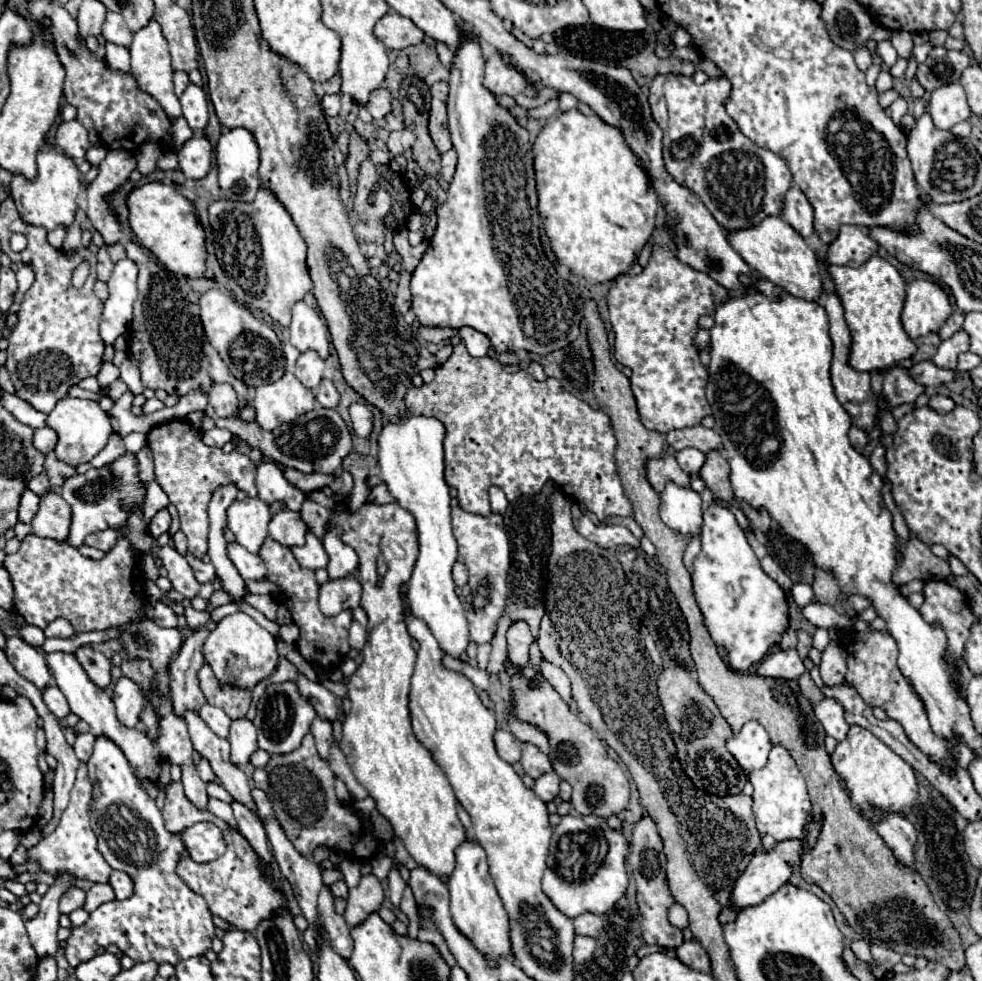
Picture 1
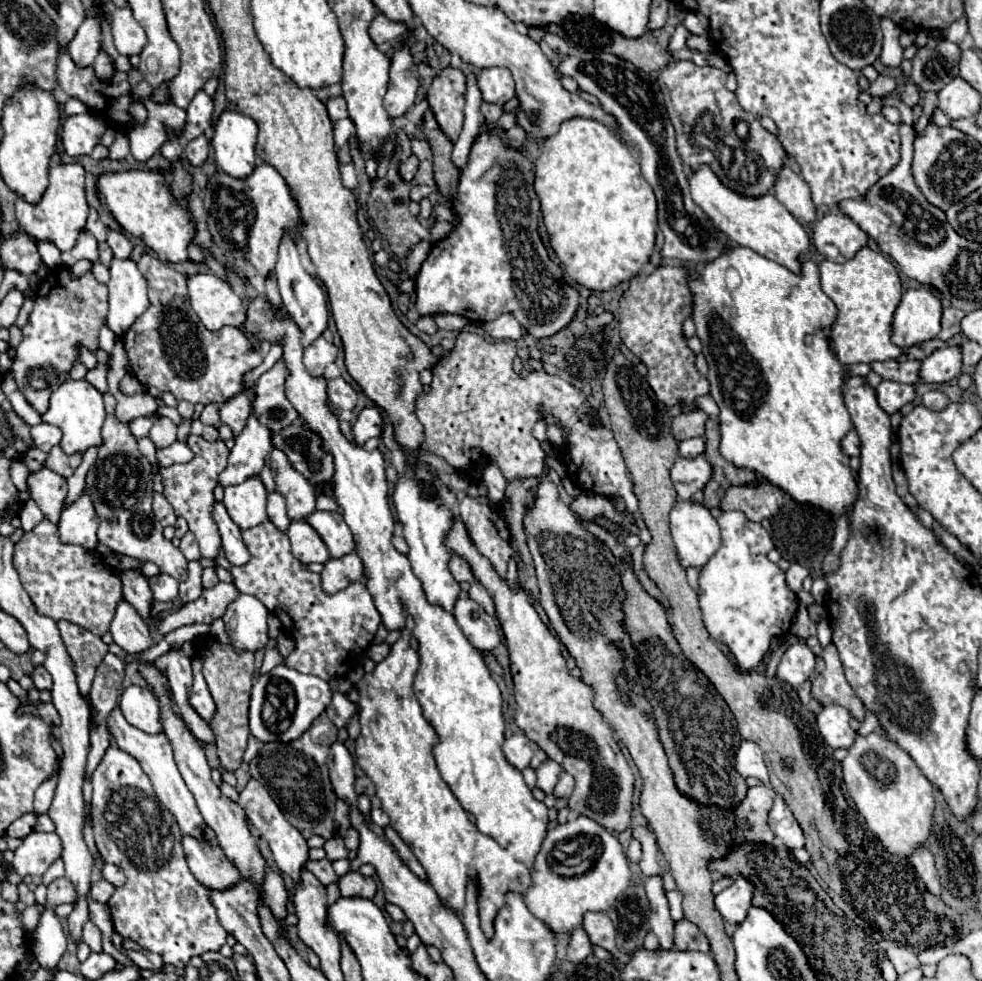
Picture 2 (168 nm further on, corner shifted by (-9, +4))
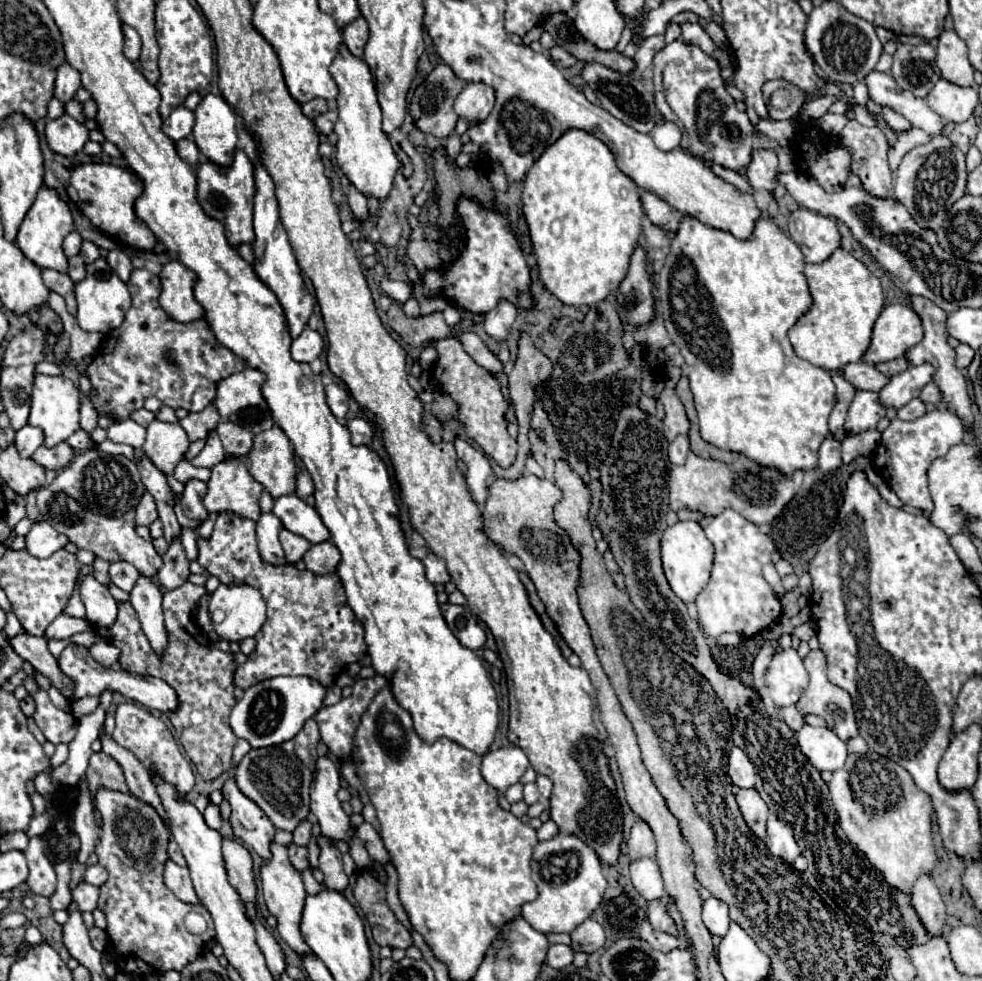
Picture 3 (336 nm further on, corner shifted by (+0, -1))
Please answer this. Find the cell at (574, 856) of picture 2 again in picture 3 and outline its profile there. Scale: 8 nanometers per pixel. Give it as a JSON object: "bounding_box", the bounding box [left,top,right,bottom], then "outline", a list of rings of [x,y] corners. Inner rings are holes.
{"bounding_box":[521,834,607,934],"outline":[[[557,834],[547,842],[539,842],[531,858],[533,880],[537,884],[539,896],[527,902],[521,916],[541,934],[561,934],[571,932],[583,920],[587,920],[603,900],[607,890],[607,878],[597,852],[587,842],[573,834]]]}

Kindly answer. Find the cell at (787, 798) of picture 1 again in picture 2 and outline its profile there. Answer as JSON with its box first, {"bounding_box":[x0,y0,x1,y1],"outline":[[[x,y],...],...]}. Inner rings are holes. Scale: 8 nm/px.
{"bounding_box":[768,797,804,849],"outline":[[[776,797],[774,807],[770,811],[768,823],[774,831],[774,835],[788,847],[788,849],[798,849],[804,847],[804,835],[802,829],[798,825],[798,821],[794,819],[794,815],[790,813],[790,809],[786,807],[786,803],[782,801],[782,797]]]}

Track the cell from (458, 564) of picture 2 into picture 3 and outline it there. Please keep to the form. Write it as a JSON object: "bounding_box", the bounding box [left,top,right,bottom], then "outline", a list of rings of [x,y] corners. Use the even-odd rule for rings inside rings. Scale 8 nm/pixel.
{"bounding_box":[423,552,451,584],"outline":[[[429,552],[429,554],[425,556],[423,564],[425,564],[427,580],[429,580],[431,584],[447,584],[447,582],[451,580],[451,576],[449,576],[449,572],[447,572],[447,568],[445,568],[445,560],[443,560],[443,558],[439,558],[439,556],[435,556],[435,554]]]}

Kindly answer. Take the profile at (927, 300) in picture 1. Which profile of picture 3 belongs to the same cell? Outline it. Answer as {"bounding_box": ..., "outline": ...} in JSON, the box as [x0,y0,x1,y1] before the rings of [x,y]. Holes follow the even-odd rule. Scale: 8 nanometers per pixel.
{"bounding_box":[863,304,923,364],"outline":[[[889,304],[883,308],[881,316],[875,322],[871,346],[863,360],[871,364],[891,362],[907,354],[921,342],[921,338],[923,326],[915,310],[905,304]]]}

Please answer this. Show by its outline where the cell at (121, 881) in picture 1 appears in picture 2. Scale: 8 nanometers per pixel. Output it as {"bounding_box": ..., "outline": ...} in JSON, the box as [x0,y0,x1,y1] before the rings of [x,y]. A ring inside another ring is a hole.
{"bounding_box":[102,865,126,887],"outline":[[[104,865],[102,867],[102,877],[106,881],[110,881],[114,887],[122,887],[126,883],[126,875],[122,873],[122,869],[118,869],[118,865]]]}

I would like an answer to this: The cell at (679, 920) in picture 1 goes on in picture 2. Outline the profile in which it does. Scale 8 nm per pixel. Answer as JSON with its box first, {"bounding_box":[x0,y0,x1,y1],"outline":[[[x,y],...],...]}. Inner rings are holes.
{"bounding_box":[634,827,676,889],"outline":[[[636,827],[634,829],[634,839],[638,839],[642,843],[642,861],[640,861],[640,869],[646,877],[652,877],[652,875],[658,875],[662,877],[664,881],[664,889],[674,889],[676,883],[670,875],[670,869],[666,865],[666,861],[662,859],[660,851],[658,851],[658,845],[656,845],[656,839],[652,835],[652,831],[648,827]]]}

